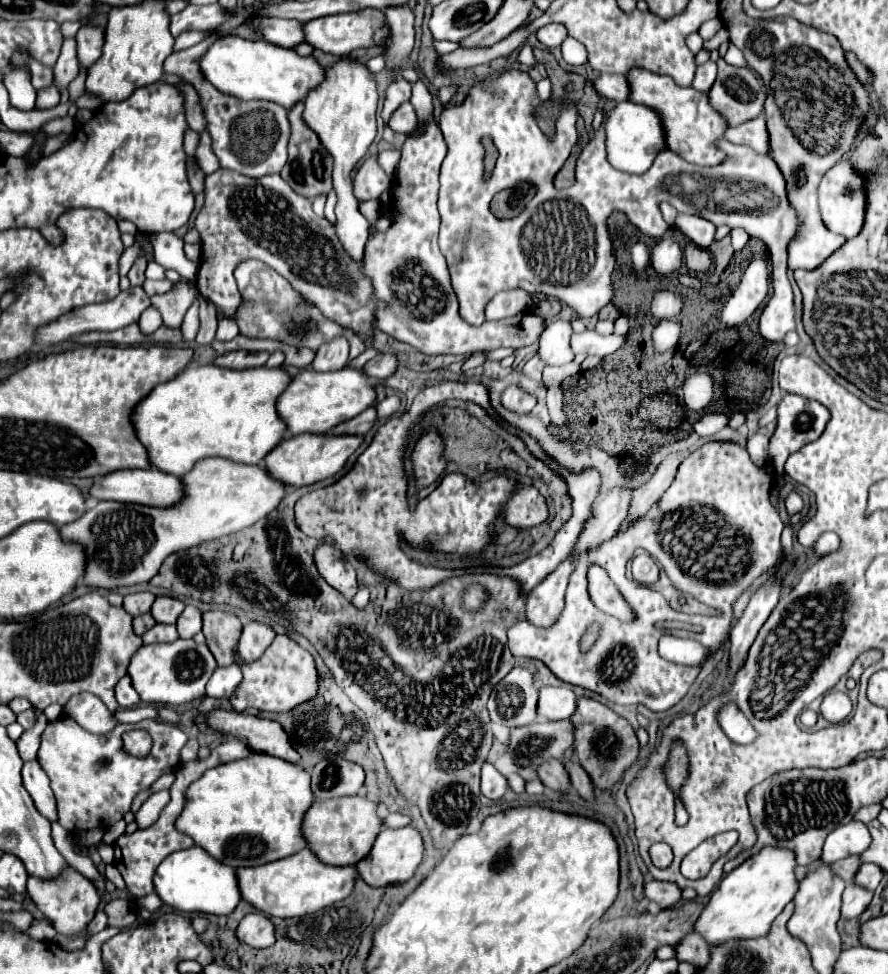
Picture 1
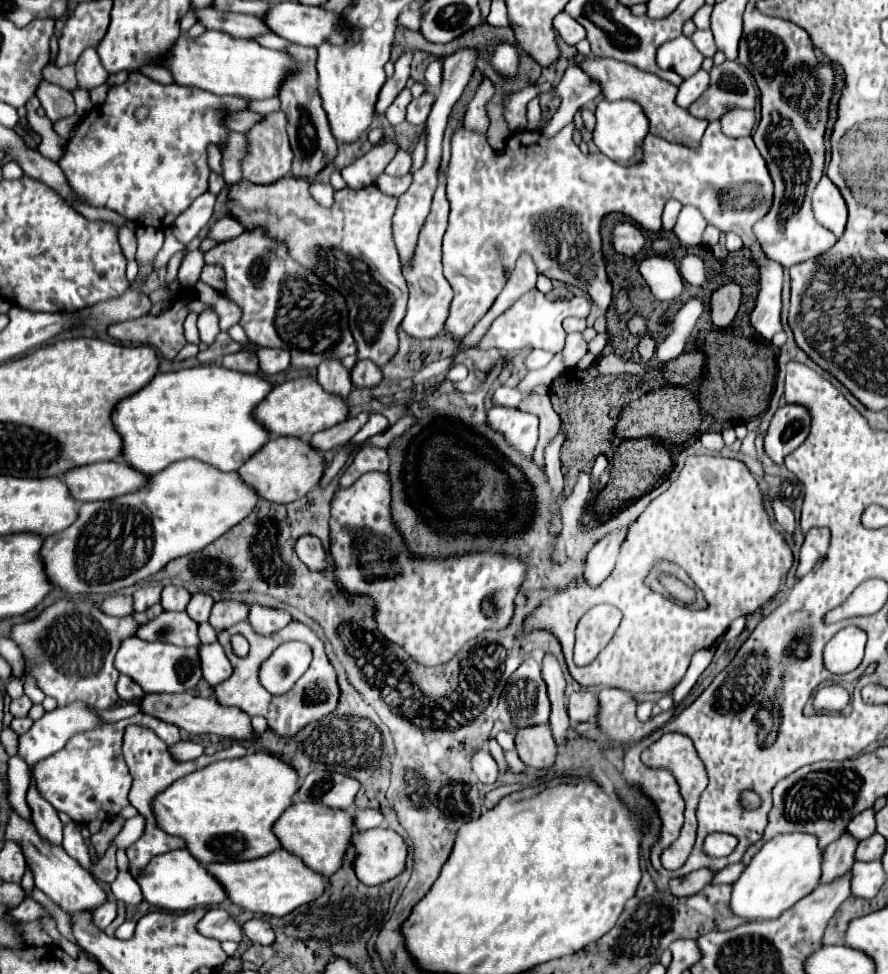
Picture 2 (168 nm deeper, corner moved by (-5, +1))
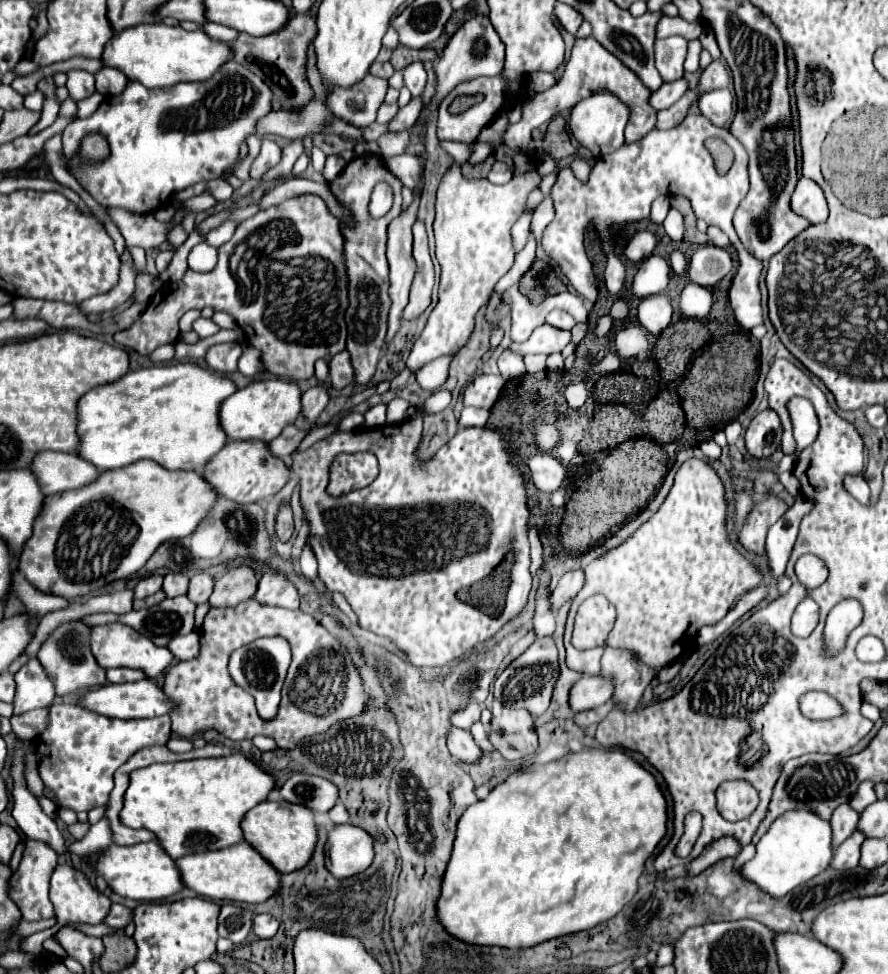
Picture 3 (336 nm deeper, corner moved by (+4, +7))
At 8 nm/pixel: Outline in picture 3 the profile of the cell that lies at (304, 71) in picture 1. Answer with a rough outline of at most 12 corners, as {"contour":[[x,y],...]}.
{"contour":[[140,24],[102,62],[146,88],[206,82],[234,58],[204,30]]}

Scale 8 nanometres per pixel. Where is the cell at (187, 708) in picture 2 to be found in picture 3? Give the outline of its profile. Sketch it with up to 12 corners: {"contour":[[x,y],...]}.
{"contour":[[152,680],[108,684],[80,706],[108,718],[154,718],[174,710]]}

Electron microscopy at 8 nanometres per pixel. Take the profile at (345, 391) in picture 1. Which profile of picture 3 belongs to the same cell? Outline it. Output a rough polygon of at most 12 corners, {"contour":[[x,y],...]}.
{"contour":[[256,380],[226,398],[230,440],[272,442],[302,416],[296,382]]}

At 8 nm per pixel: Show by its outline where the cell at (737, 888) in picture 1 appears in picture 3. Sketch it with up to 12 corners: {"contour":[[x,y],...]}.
{"contour":[[778,816],[740,868],[784,898],[830,866],[830,822]]}

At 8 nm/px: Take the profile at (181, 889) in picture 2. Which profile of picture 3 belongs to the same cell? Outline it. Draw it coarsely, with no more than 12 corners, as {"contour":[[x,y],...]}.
{"contour":[[158,842],[112,846],[96,872],[130,900],[184,890]]}

